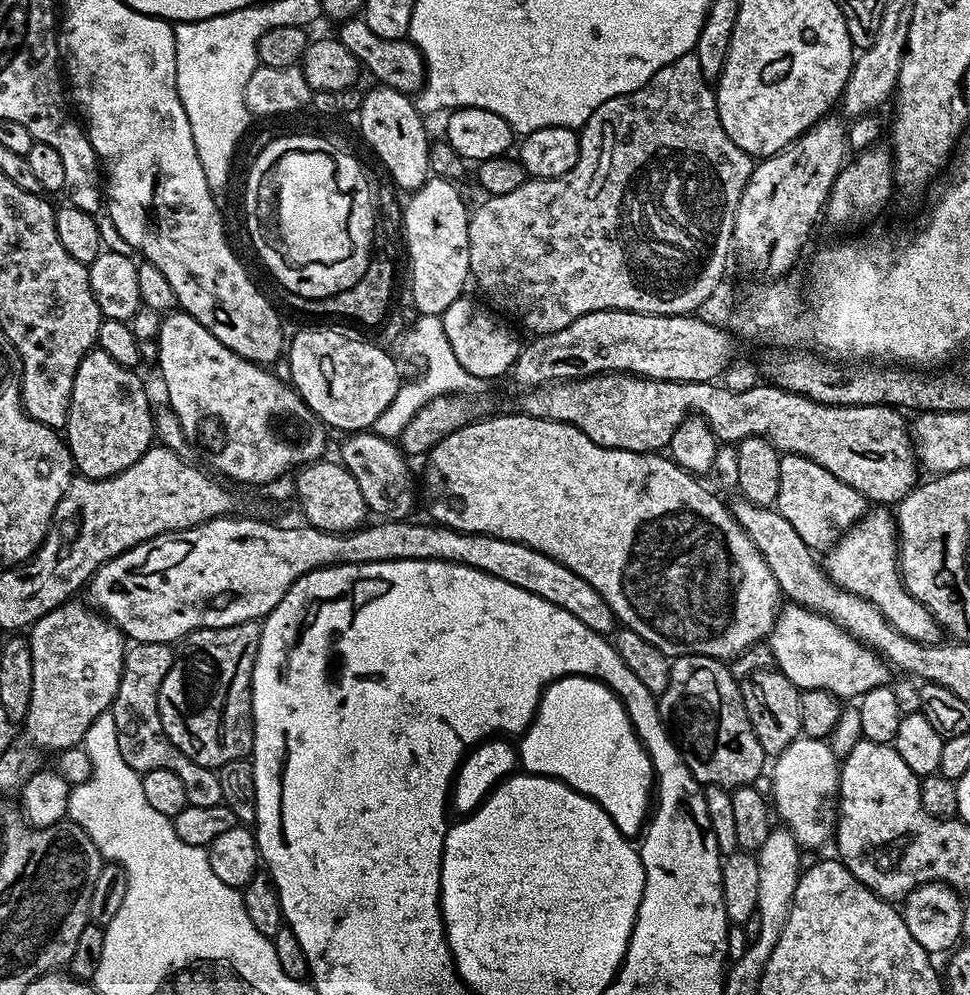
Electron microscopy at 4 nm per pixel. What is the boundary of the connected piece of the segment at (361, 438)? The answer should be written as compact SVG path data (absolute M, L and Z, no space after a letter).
M372 430L351 433L343 440L346 441L340 448L339 461L348 472L354 474L369 511L379 519L409 519L418 494L414 492L414 480L400 446L393 439L380 436Z

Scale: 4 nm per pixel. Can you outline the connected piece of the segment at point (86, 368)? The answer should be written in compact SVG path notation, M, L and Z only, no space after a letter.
M99 350L87 352L82 358L82 362L78 366L78 374L74 378L74 390L72 391L72 397L70 398L70 410L68 411L68 422L66 425L66 443L68 446L68 452L72 455L72 463L75 471L79 473L80 476L85 476L91 480L105 480L111 476L116 476L122 470L134 466L134 462L138 462L138 458L142 458L142 454L146 454L149 448L153 447L154 408L153 405L148 405L148 392L144 389L143 382L135 376L136 374L137 373L133 371L133 369L122 366L118 362L114 362L114 358L110 358L110 354L106 354Z

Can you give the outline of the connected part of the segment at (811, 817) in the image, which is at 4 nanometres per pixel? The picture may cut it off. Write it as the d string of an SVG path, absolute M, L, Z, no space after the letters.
M801 738L786 746L784 752L775 757L776 765L772 768L772 792L770 800L774 805L774 812L782 819L783 827L791 832L792 837L801 849L820 848L831 841L836 827L838 815L838 797L840 795L840 766L841 761L832 753L832 747L824 740L810 740Z

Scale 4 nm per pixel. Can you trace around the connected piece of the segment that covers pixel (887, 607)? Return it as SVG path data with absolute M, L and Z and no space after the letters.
M876 506L865 512L864 517L857 524L845 532L843 538L838 543L832 545L827 553L828 557L823 557L822 567L828 576L843 592L854 594L866 602L870 602L879 610L884 617L906 638L910 638L919 644L938 644L942 640L942 629L936 623L933 609L929 607L923 599L911 596L906 590L904 581L900 578L900 557L898 555L898 533L896 530L895 515L887 507Z

